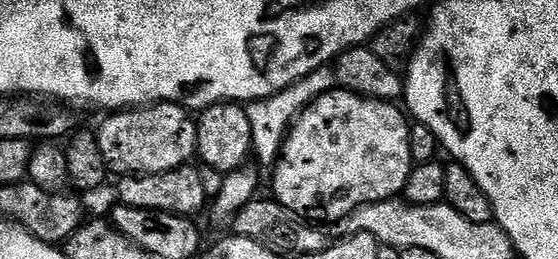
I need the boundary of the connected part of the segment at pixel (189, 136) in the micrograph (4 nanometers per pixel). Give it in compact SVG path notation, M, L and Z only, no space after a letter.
M148 104L107 116L110 117L96 128L96 139L107 169L111 173L118 172L119 177L164 174L189 165L195 159L198 122L181 104Z

